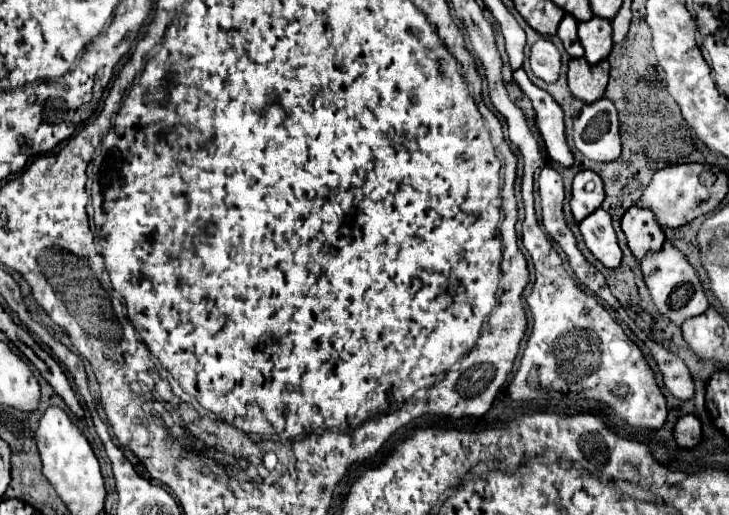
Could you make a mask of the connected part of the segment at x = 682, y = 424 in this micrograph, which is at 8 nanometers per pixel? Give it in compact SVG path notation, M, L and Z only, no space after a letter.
M695 415L681 417L675 423L673 437L675 437L677 447L681 447L681 449L693 449L699 443L699 439L701 439L701 423L699 423L699 419Z

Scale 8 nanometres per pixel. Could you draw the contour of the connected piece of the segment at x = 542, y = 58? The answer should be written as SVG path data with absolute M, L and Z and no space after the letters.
M537 41L531 47L531 71L545 83L555 83L559 77L561 55L551 41Z

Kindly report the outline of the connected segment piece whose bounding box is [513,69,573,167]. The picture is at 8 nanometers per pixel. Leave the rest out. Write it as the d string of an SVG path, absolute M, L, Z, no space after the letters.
M517 69L513 73L513 79L533 103L535 123L537 123L537 129L539 129L543 141L545 141L547 155L553 161L561 163L563 167L571 167L573 165L573 155L571 155L571 151L567 147L567 141L565 141L565 125L563 125L561 107L555 103L555 99L547 91L535 87L529 81L529 77L525 75L523 69Z

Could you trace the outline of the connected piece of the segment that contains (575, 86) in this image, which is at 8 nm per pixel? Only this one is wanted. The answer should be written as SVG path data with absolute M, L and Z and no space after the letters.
M571 59L569 61L569 89L571 93L581 99L583 103L595 103L605 93L609 79L609 63L601 61L597 65L587 63L585 59Z

